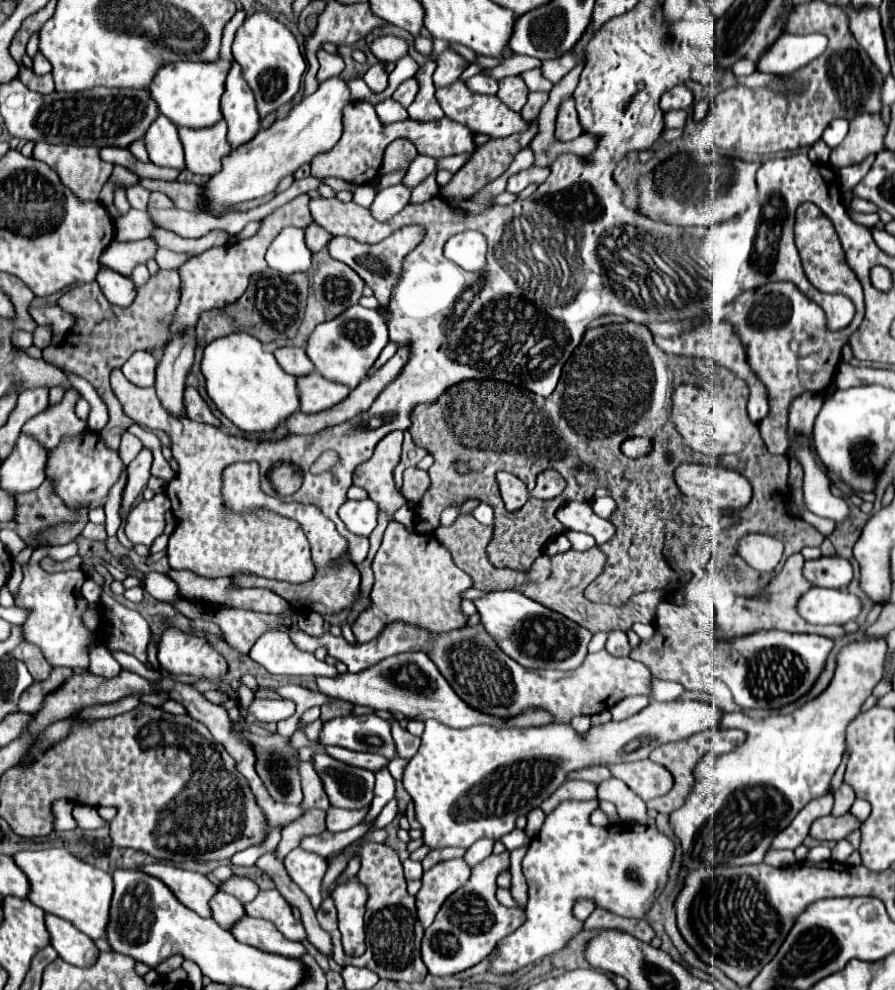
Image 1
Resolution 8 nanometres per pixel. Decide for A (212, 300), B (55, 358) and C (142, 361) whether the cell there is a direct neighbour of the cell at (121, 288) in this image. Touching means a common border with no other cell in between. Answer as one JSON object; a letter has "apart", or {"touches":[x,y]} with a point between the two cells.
{"A":"apart","B":{"touches":[112,302]},"C":"apart"}

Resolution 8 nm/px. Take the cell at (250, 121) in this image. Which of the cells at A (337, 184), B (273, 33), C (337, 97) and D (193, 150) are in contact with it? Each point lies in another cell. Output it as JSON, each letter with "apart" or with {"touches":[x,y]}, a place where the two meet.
{"A":"apart","B":{"touches":[249,88]},"C":{"touches":[247,141]},"D":{"touches":[226,133]}}

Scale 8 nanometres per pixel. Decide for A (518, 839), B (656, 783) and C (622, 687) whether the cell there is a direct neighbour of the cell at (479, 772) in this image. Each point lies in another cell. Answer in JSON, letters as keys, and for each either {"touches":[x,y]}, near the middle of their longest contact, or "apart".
{"A":{"touches":[505,833]},"B":{"touches":[627,761]},"C":{"touches":[561,723]}}

